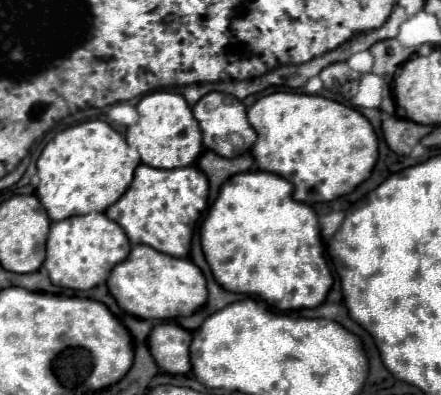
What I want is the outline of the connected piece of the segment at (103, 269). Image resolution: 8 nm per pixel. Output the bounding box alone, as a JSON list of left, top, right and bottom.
[43,213,131,291]

